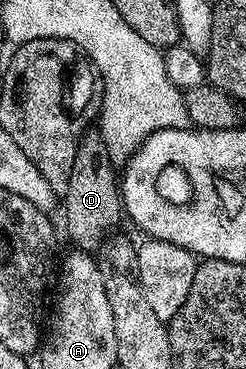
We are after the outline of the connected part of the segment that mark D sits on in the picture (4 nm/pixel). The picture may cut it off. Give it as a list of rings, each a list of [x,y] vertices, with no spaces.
[[[88,129],[83,132],[77,145],[77,157],[73,157],[73,173],[69,173],[67,192],[61,197],[61,207],[67,210],[67,235],[72,239],[74,246],[80,251],[88,253],[98,252],[103,246],[104,239],[112,234],[115,222],[121,219],[121,187],[117,182],[117,167],[111,161],[109,149],[105,149],[103,134],[97,129]]]

